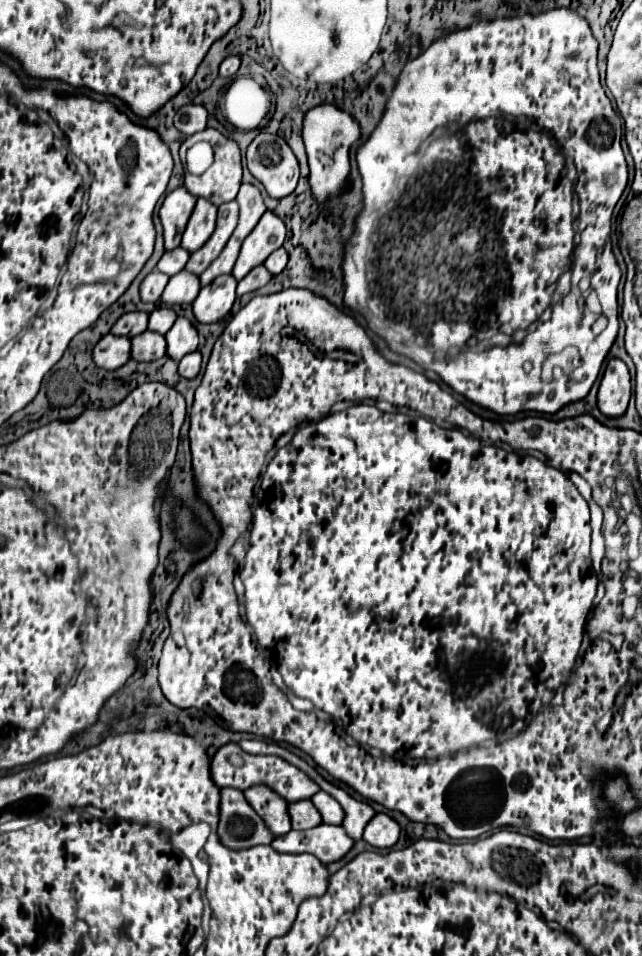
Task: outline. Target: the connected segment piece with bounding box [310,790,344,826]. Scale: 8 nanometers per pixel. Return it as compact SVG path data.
M316 792L312 798L312 804L318 808L318 812L322 814L322 820L326 824L342 824L342 818L344 818L344 810L342 806L328 794L328 792Z

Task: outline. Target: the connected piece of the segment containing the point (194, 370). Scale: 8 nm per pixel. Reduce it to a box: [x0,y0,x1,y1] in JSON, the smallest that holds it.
[178,352,200,380]

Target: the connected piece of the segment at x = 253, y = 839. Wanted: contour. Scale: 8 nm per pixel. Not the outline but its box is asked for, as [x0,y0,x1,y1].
[220,788,274,850]

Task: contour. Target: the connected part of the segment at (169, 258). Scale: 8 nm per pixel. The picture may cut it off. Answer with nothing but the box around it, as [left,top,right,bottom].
[158,248,190,276]

